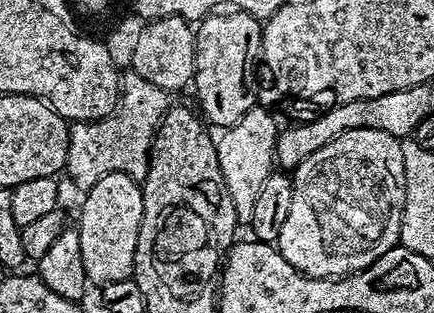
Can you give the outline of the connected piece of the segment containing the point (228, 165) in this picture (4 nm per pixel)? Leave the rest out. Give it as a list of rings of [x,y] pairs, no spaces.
[[[262,104],[252,105],[249,112],[245,112],[245,116],[241,116],[241,120],[237,120],[237,124],[226,127],[222,131],[223,135],[218,135],[215,147],[217,148],[217,160],[221,164],[221,176],[225,180],[225,188],[229,188],[229,196],[233,200],[233,208],[235,209],[235,217],[240,223],[247,224],[250,223],[251,217],[253,216],[253,207],[257,204],[257,196],[261,193],[261,184],[265,184],[265,180],[268,176],[273,173],[273,163],[275,162],[275,139],[279,137],[280,127],[275,126],[275,118],[271,115],[272,111],[268,107]]]

